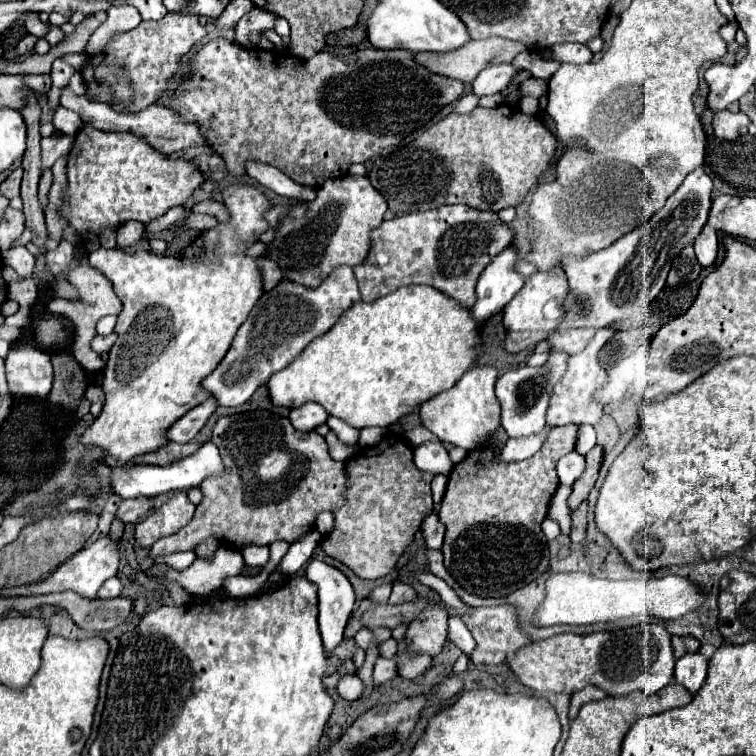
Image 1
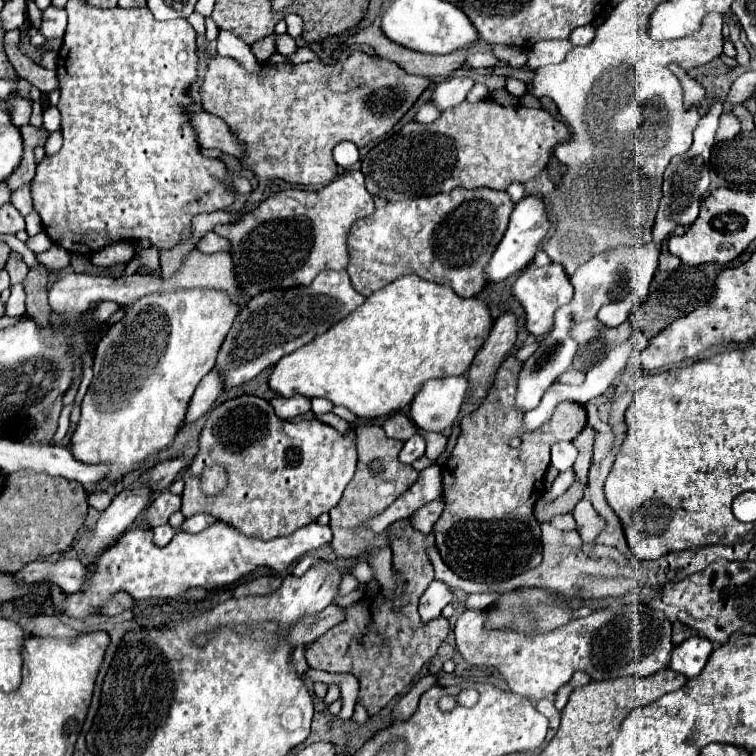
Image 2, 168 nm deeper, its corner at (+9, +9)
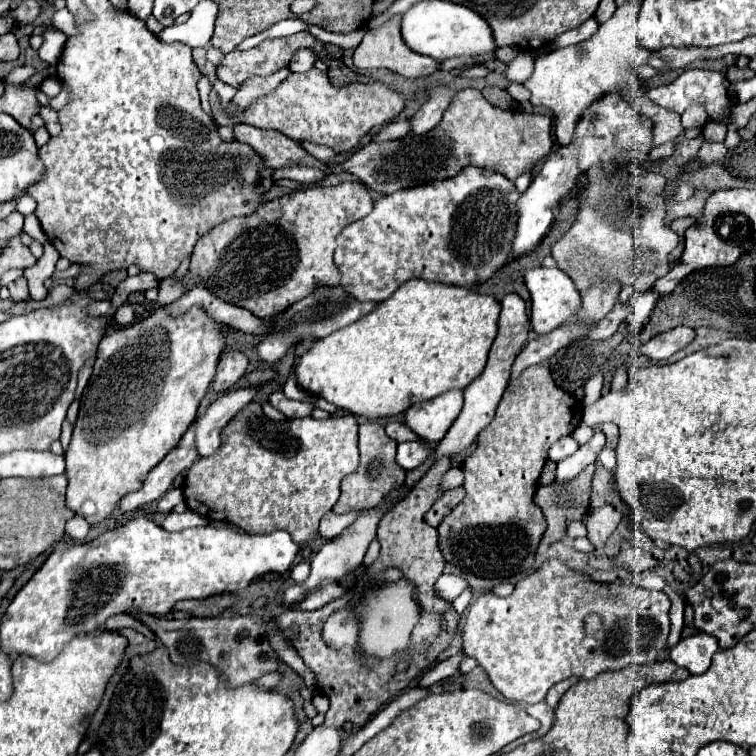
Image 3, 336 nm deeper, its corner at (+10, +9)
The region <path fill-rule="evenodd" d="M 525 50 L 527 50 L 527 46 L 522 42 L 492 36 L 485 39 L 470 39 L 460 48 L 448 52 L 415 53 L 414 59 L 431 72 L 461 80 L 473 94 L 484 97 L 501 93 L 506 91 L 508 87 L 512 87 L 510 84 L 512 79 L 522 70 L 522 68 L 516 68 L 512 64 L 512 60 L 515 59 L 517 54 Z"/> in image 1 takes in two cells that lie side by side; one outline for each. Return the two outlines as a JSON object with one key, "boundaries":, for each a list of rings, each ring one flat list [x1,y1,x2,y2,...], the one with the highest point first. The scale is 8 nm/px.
{"boundaries":[[[488,37,485,39,470,39,460,48,448,52,419,52,414,54,414,59,423,64,431,72,438,73,441,76,449,76,452,79,461,80,464,85,470,87,478,73,483,68,495,64,512,62,517,54,527,50,526,44,515,40,507,40,502,37]],[[512,63,495,64,483,68,469,87,470,90,480,97,506,91,508,87,512,87,510,83,514,76,522,70,522,68,516,68]]]}

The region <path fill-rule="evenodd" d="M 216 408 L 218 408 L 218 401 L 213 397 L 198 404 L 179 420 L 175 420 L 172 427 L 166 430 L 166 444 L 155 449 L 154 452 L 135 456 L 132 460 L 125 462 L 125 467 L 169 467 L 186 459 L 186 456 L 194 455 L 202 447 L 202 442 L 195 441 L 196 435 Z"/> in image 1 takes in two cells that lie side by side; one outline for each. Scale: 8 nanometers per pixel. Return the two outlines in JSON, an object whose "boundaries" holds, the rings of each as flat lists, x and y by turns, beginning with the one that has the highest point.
{"boundaries":[[[213,397,208,398,206,402,198,404,192,410,186,412,179,420,175,420,171,428,165,432,167,441,172,440,180,444,186,444,195,441,196,435,203,428,207,420,218,408,218,401]],[[169,440,154,452,147,452,140,456,135,456,132,460,125,462,125,467,169,467,174,463,179,463,186,456,194,455,194,453,202,447,202,442,191,441,186,444,180,444]]]}

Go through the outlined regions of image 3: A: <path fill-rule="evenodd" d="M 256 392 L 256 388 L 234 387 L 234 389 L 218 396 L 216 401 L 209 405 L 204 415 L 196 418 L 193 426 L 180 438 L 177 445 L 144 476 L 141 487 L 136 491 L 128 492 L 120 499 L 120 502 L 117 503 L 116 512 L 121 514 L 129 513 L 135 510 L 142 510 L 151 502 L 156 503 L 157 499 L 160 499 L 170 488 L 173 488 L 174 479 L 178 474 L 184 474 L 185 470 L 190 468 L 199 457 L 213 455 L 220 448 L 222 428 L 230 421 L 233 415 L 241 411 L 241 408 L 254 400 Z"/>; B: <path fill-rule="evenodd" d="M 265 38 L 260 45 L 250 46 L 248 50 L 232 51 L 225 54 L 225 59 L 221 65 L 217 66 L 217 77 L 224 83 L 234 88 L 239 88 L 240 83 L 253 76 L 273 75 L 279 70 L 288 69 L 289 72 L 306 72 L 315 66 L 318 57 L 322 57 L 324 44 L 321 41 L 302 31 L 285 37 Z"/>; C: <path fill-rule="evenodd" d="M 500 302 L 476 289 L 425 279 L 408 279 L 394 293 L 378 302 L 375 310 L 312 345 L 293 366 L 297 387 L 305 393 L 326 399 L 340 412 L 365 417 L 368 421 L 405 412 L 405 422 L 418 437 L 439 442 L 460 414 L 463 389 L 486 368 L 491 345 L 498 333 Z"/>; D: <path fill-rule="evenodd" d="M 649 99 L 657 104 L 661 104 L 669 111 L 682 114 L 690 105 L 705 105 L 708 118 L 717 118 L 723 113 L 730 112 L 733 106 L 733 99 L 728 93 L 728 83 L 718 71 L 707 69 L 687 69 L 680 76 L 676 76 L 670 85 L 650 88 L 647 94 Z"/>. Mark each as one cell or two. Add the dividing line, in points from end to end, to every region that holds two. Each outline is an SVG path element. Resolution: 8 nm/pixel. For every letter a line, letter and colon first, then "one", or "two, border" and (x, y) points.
A: two, border (193, 426), (194, 447), (199, 456)
B: two, border (318, 56), (311, 48), (300, 47), (292, 55), (287, 66), (288, 68)
C: two, border (462, 390), (450, 388), (427, 400), (415, 402), (404, 411)
D: one

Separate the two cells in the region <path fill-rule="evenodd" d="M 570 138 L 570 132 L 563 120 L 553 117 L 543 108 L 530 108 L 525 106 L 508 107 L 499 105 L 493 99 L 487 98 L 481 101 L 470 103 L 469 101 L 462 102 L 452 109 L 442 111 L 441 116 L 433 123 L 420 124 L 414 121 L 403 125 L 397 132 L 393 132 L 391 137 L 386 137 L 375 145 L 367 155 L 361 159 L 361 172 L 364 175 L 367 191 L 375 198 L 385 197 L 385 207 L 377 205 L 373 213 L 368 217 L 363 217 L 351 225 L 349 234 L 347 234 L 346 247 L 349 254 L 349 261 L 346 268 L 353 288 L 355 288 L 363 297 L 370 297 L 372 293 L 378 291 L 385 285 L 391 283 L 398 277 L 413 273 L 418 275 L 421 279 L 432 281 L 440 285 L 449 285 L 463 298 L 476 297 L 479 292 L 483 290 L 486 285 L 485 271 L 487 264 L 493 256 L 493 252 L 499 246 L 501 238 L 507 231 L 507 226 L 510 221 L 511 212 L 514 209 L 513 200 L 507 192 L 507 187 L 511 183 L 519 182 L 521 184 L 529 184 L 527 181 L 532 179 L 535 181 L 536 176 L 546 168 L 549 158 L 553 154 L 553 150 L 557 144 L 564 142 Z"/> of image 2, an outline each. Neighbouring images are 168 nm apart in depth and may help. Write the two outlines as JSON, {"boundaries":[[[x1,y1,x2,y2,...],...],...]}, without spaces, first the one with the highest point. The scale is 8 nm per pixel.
{"boundaries":[[[487,98,481,101,470,103,469,101,462,102,456,105,452,109,442,111,441,116,437,118,433,123,420,124,414,121,403,125,397,132,393,132,391,137,386,137,380,141,378,145,375,145,367,155,361,159,361,172,364,175,367,191,375,198,385,197,383,201,395,202,396,200,402,200,403,198,410,197,421,197,429,196,436,193,449,193,456,187,464,187,465,189,478,189,478,187,487,187,493,190,507,190,507,187,511,183,519,182,521,184,529,184,527,181,532,179,531,182,535,181,536,176,546,168,549,158,553,154,553,150,557,144,564,142,570,138,570,132,563,120,553,117,550,113,545,111,543,108,530,108,525,106,508,107,499,105,493,99]],[[456,187,449,193,415,198,406,196,402,200,385,201,383,204,385,207,377,205,371,215,355,221,347,234,349,261,346,271,353,288,363,297,370,297,391,281,410,273,432,283,449,285,459,297,463,298,476,297,483,290,486,285,487,264,507,231,514,209,513,200,507,190]]]}

